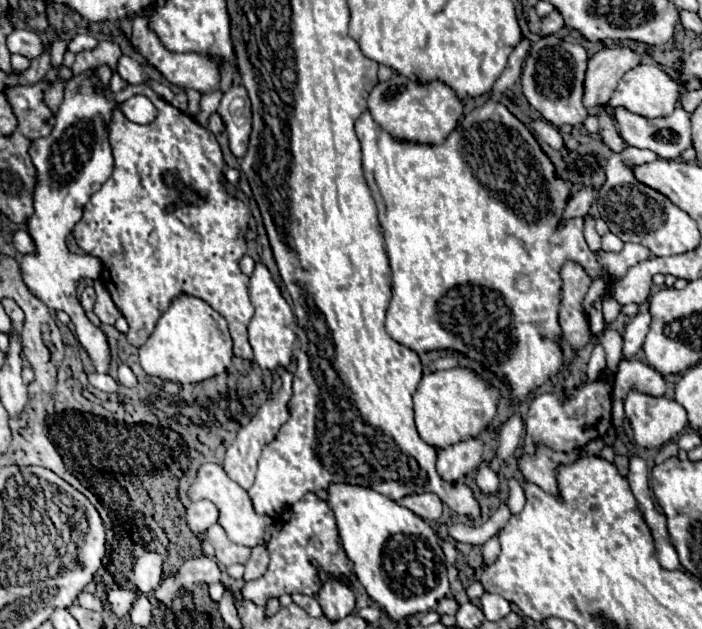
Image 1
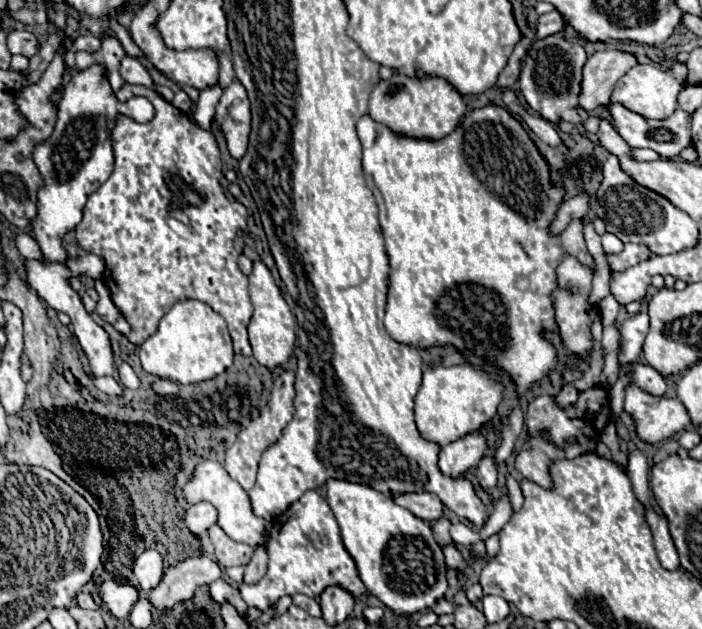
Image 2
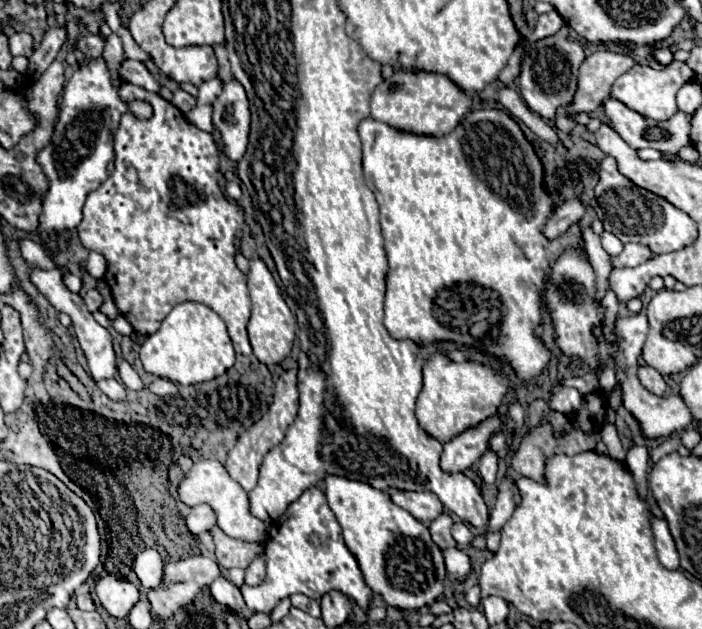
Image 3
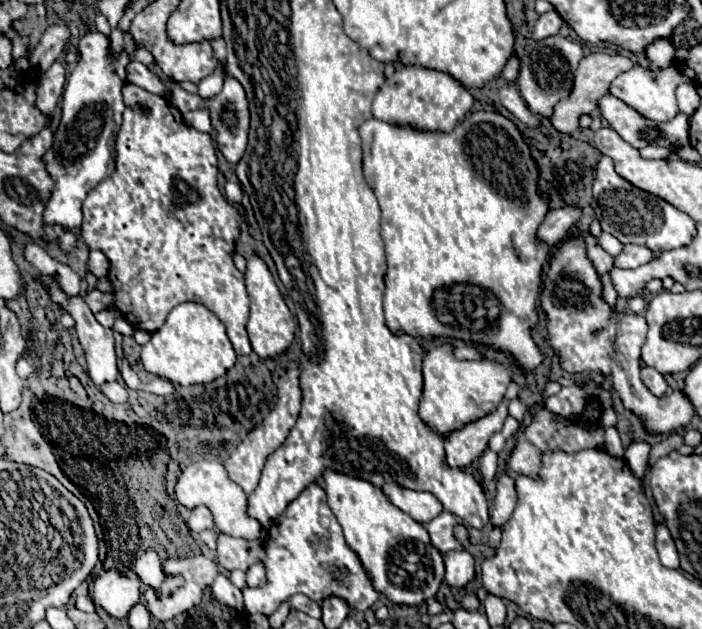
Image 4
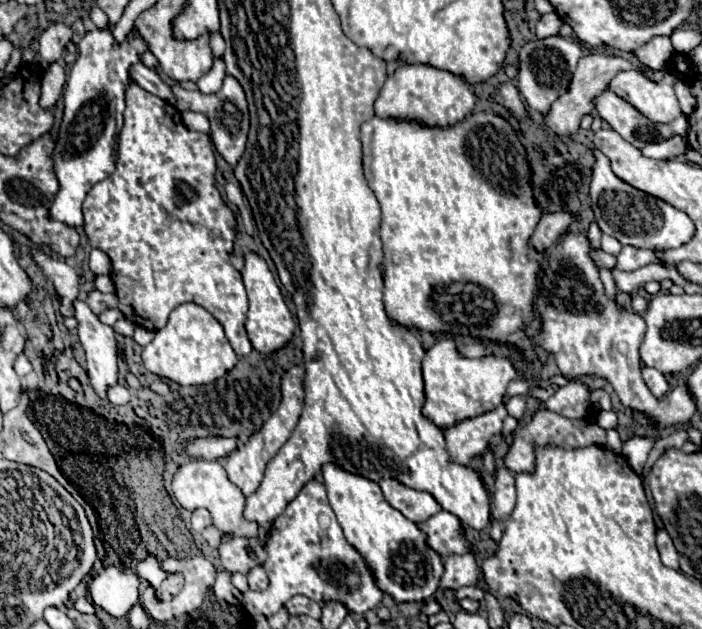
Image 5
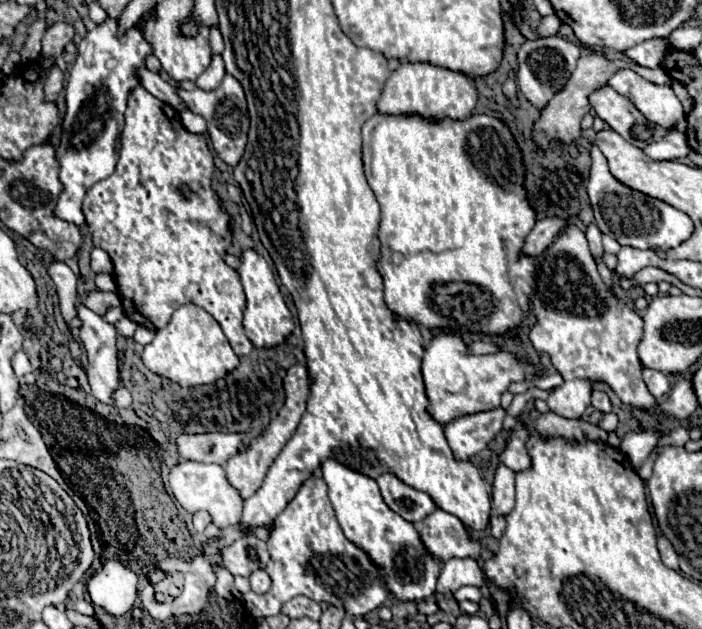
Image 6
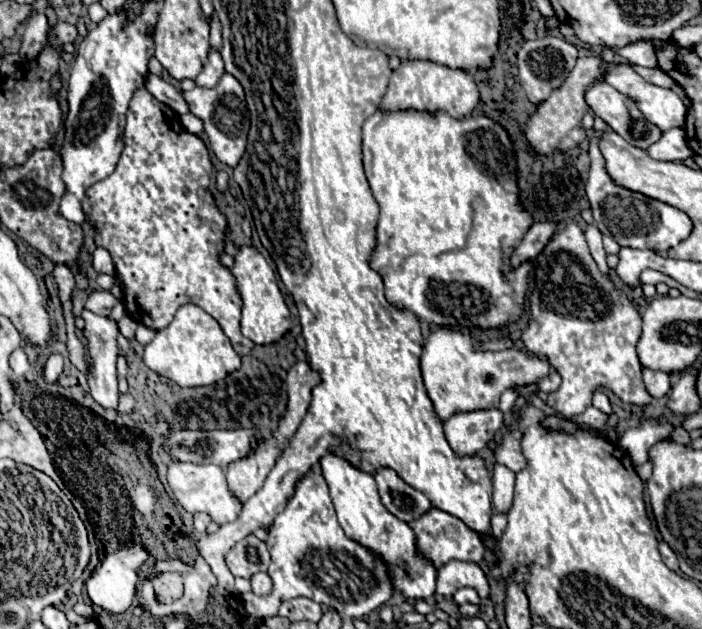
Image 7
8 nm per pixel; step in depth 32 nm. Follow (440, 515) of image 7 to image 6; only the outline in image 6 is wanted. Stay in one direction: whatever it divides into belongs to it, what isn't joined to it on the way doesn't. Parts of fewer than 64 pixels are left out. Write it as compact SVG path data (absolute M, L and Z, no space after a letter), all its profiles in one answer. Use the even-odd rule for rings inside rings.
M436 510L424 520L414 522L414 528L420 532L424 548L440 562L450 558L478 560L482 554L480 542L468 532L468 528L456 516L444 510Z

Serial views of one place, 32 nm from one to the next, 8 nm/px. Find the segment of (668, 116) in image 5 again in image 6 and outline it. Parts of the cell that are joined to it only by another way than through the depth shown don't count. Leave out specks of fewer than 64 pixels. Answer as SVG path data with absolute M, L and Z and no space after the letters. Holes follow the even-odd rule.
M620 68L612 74L608 84L620 94L628 96L650 122L660 124L666 130L674 128L676 122L686 116L682 102L676 98L670 86L656 86L630 68Z

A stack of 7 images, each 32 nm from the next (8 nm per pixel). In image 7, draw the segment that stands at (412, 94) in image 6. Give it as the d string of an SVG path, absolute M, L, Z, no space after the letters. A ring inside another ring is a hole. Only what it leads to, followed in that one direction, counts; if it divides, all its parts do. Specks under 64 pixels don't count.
M404 60L390 76L388 92L382 98L382 110L444 110L454 118L472 114L478 104L478 86L468 70L454 70L430 60Z

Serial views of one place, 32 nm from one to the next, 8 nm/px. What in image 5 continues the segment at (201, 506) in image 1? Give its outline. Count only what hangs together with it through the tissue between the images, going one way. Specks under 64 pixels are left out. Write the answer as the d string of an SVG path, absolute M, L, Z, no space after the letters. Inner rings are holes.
M200 508L200 510L196 510L196 512L192 512L192 528L196 530L196 532L202 532L206 526L210 526L212 524L212 518L210 518L210 512L208 510L204 510L204 508Z

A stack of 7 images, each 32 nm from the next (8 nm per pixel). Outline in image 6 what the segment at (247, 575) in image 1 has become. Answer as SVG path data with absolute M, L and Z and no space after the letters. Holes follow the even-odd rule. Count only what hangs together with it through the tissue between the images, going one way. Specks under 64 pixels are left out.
M256 570L256 572L250 574L250 584L252 584L252 592L264 594L272 586L272 580L270 580L270 576L264 570Z

